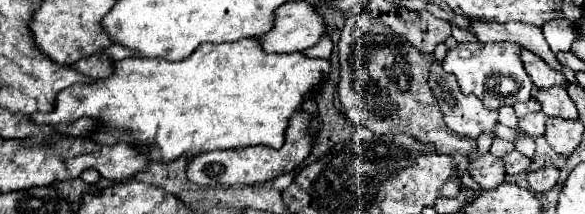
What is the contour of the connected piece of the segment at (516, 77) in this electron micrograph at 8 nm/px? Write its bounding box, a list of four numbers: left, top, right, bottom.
[443,43,533,109]

